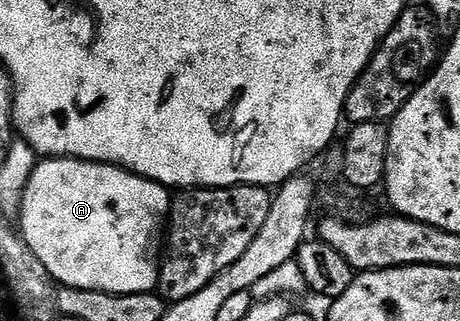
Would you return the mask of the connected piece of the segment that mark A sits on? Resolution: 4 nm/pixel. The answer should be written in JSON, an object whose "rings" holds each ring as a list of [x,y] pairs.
{"rings":[[[53,157],[40,160],[36,165],[21,203],[17,225],[33,255],[45,263],[49,275],[60,286],[106,293],[149,293],[159,283],[161,250],[165,245],[165,226],[172,200],[168,186],[158,185],[117,165]]]}

